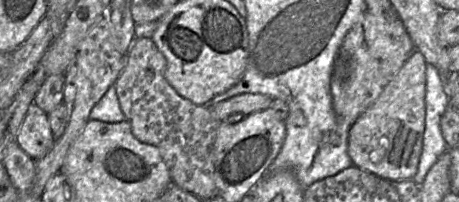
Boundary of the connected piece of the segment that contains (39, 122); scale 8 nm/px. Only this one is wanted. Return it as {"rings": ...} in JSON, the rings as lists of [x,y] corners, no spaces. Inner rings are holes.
{"rings":[[[31,106],[16,137],[16,143],[32,159],[43,158],[52,148],[53,136],[47,114]]]}

